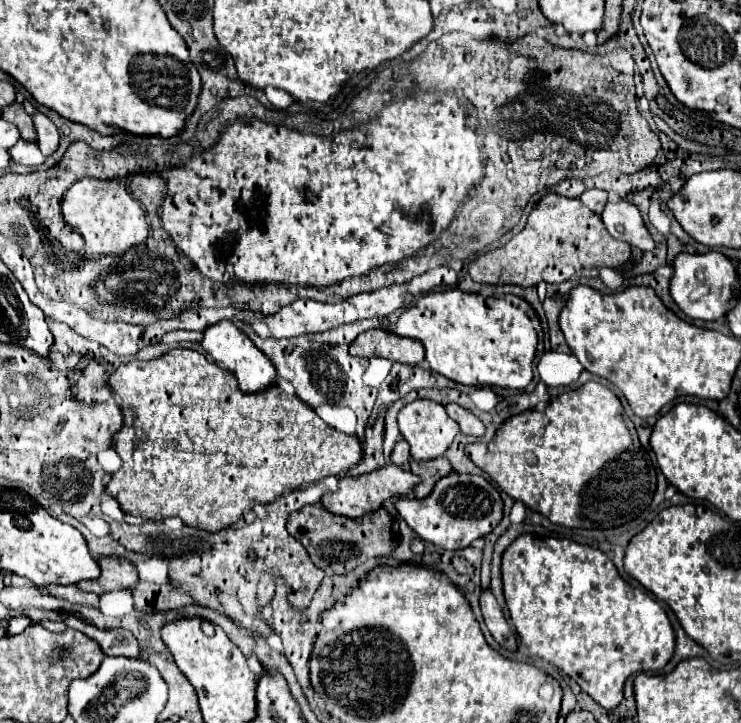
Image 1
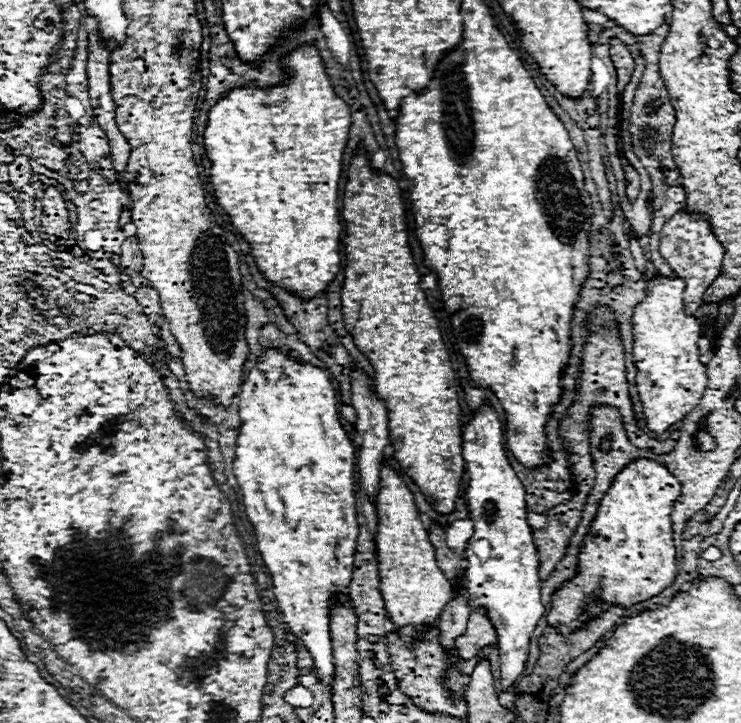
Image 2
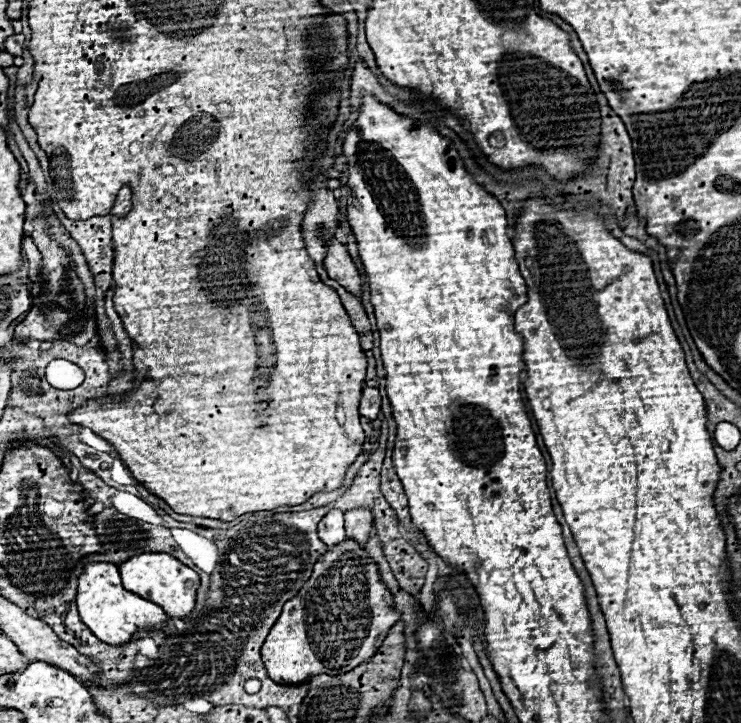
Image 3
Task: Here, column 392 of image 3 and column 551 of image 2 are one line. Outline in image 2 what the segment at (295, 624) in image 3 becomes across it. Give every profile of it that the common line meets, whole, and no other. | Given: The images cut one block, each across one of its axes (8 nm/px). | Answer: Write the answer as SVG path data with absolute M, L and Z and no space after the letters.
M636 460L628 464L616 478L606 496L602 498L598 506L598 516L594 518L594 524L590 526L590 532L584 538L584 544L580 548L580 566L578 576L574 580L568 580L558 592L554 592L552 608L546 614L548 624L554 624L558 632L570 634L578 624L584 624L586 620L598 616L606 606L590 606L590 604L634 604L644 602L656 594L660 594L664 588L668 588L676 578L676 548L672 538L672 522L670 512L680 496L680 482L658 462L652 460Z

